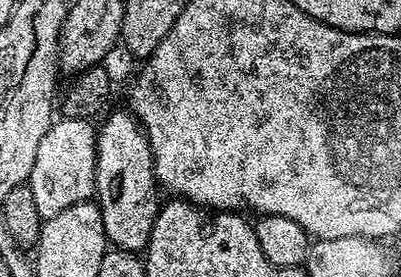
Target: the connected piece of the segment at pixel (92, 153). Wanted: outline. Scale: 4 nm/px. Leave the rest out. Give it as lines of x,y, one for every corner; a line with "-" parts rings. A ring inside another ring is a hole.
59,118
51,123
48,133
44,133
36,148
36,161
28,186
32,191
36,210
43,221
64,213
71,205
93,200
96,195
94,170
96,169
96,127
89,119

